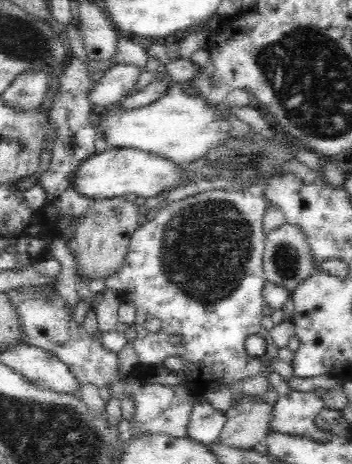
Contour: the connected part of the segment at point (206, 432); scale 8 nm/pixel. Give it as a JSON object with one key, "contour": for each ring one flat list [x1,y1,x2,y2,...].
{"contour":[[198,398,186,425,186,437,195,439,200,443,213,445,226,423,225,414,212,407,206,398]]}

